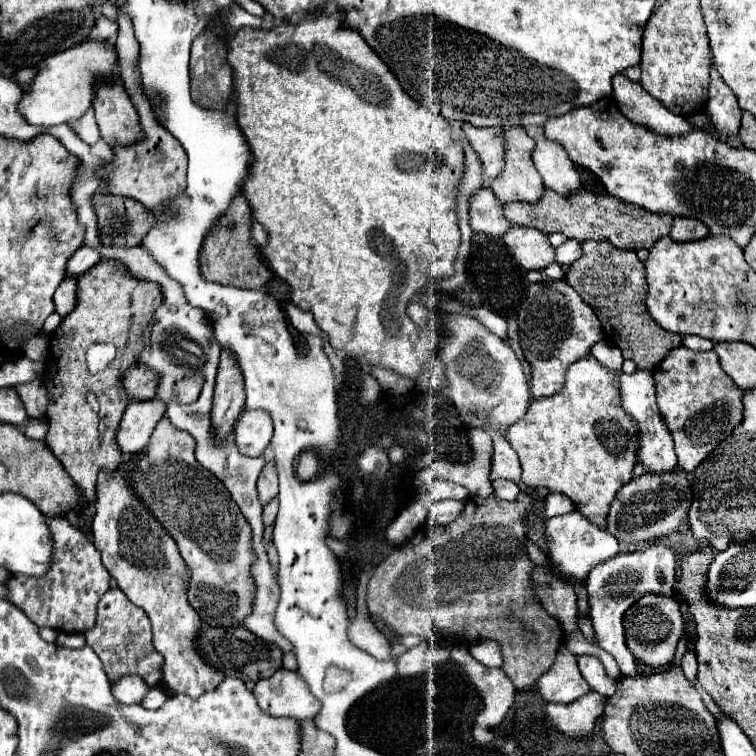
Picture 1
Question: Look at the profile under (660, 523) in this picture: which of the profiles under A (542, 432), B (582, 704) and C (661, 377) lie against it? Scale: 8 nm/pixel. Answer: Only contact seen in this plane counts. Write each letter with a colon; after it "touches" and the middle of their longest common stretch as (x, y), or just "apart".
A: touches (613, 500)
B: apart
C: touches (685, 469)

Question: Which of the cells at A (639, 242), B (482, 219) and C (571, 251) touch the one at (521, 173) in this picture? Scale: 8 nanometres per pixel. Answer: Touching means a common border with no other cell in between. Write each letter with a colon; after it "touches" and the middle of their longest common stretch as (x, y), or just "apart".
A: touches (526, 201)
B: touches (494, 194)
C: apart

